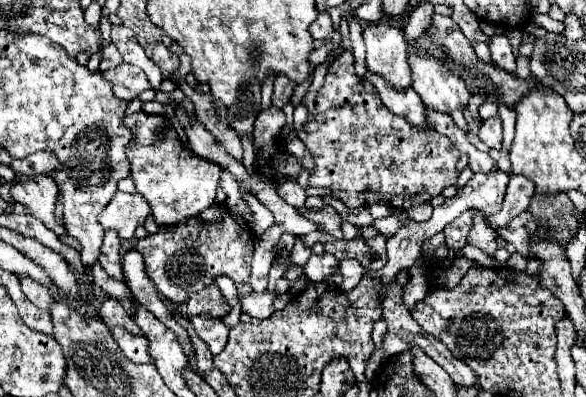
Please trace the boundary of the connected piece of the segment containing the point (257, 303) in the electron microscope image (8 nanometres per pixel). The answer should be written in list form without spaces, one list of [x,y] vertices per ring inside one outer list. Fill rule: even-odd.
[[[262,291],[262,293],[248,293],[248,295],[240,295],[238,293],[238,301],[242,307],[242,313],[248,313],[250,317],[258,317],[258,319],[266,319],[268,315],[272,315],[274,309],[274,299],[278,299],[280,293],[270,293],[270,291]]]

